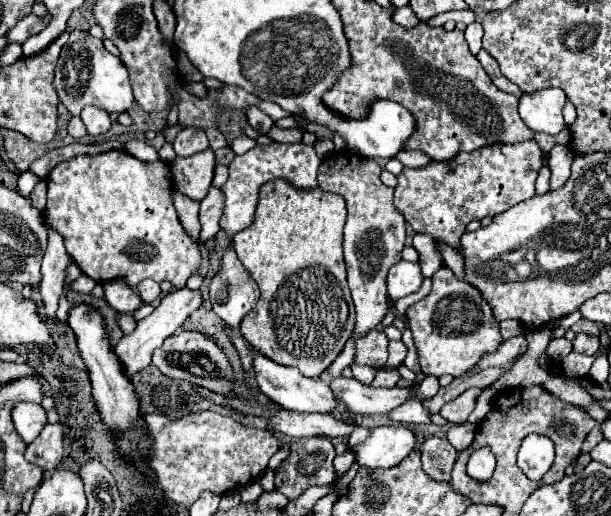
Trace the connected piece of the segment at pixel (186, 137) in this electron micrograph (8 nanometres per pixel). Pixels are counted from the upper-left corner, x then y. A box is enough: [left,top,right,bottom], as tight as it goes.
[173,127,209,157]

